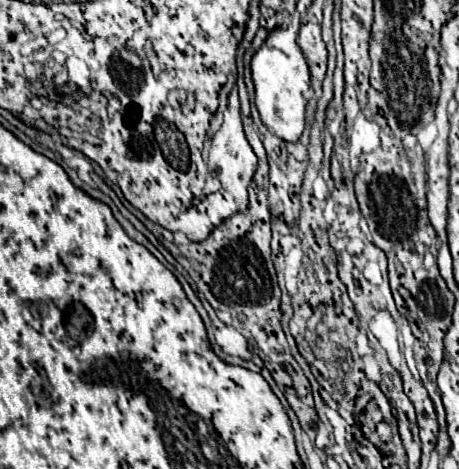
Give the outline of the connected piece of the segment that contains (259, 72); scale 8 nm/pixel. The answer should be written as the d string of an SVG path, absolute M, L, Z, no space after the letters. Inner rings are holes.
M291 21L287 29L275 29L275 33L271 33L271 37L267 39L267 45L263 45L263 49L259 49L259 53L255 53L255 57L251 59L251 73L255 83L255 105L261 113L261 121L271 133L275 133L279 139L287 143L299 141L305 129L307 99L303 97L303 93L311 85L309 65L303 51L297 45L299 29L295 27L297 23Z

